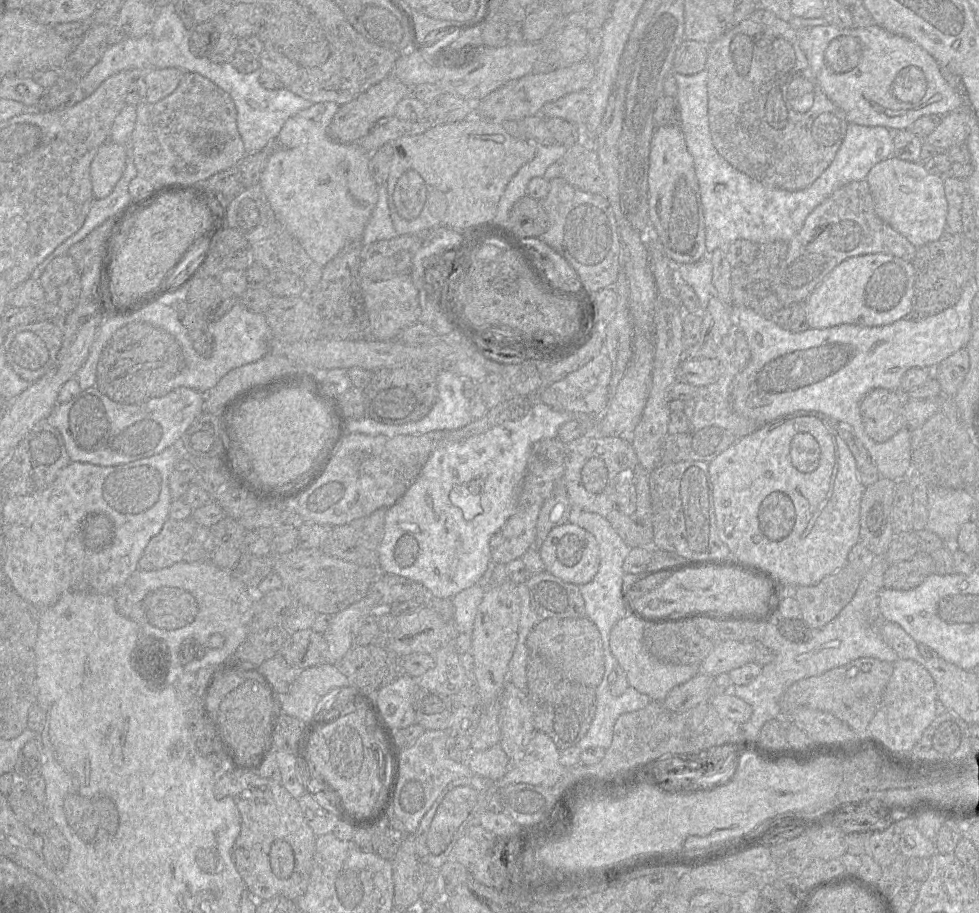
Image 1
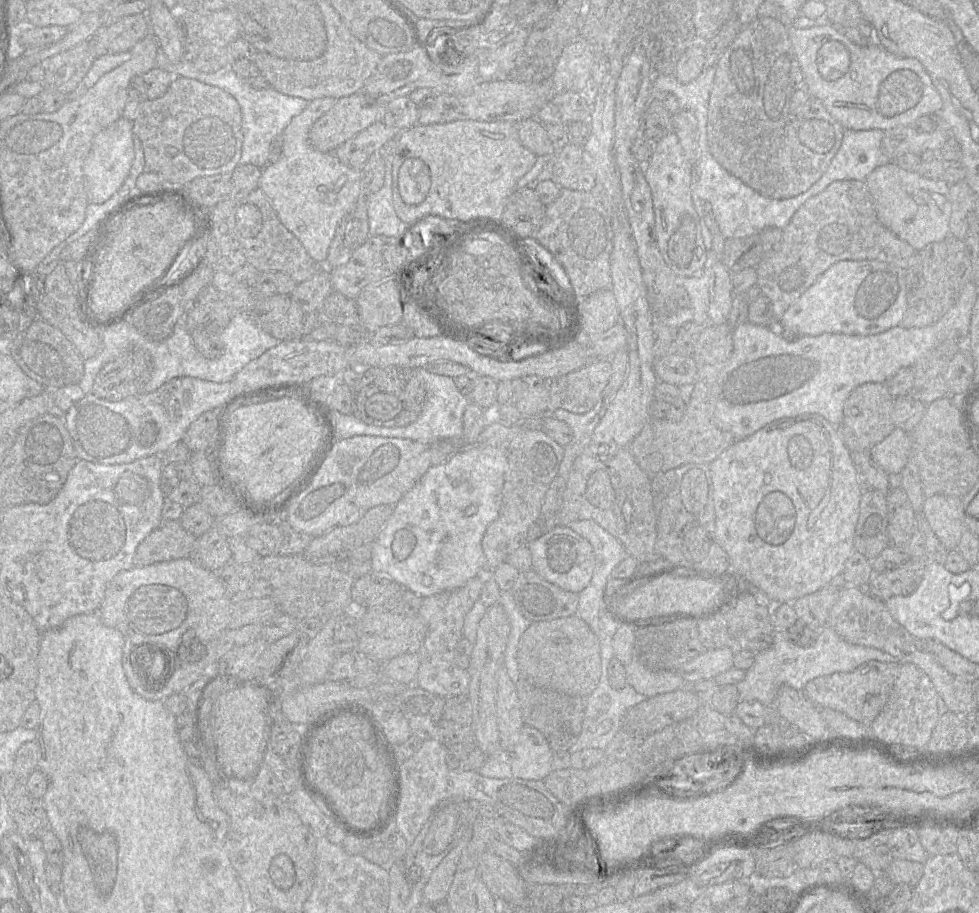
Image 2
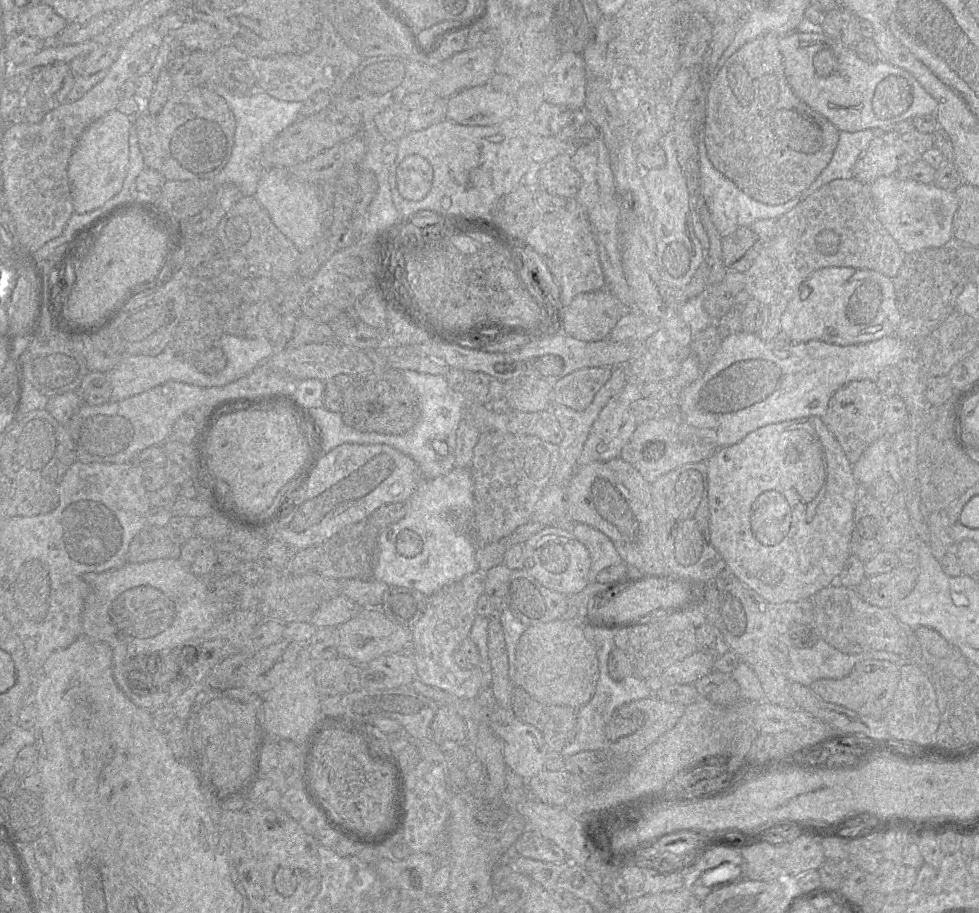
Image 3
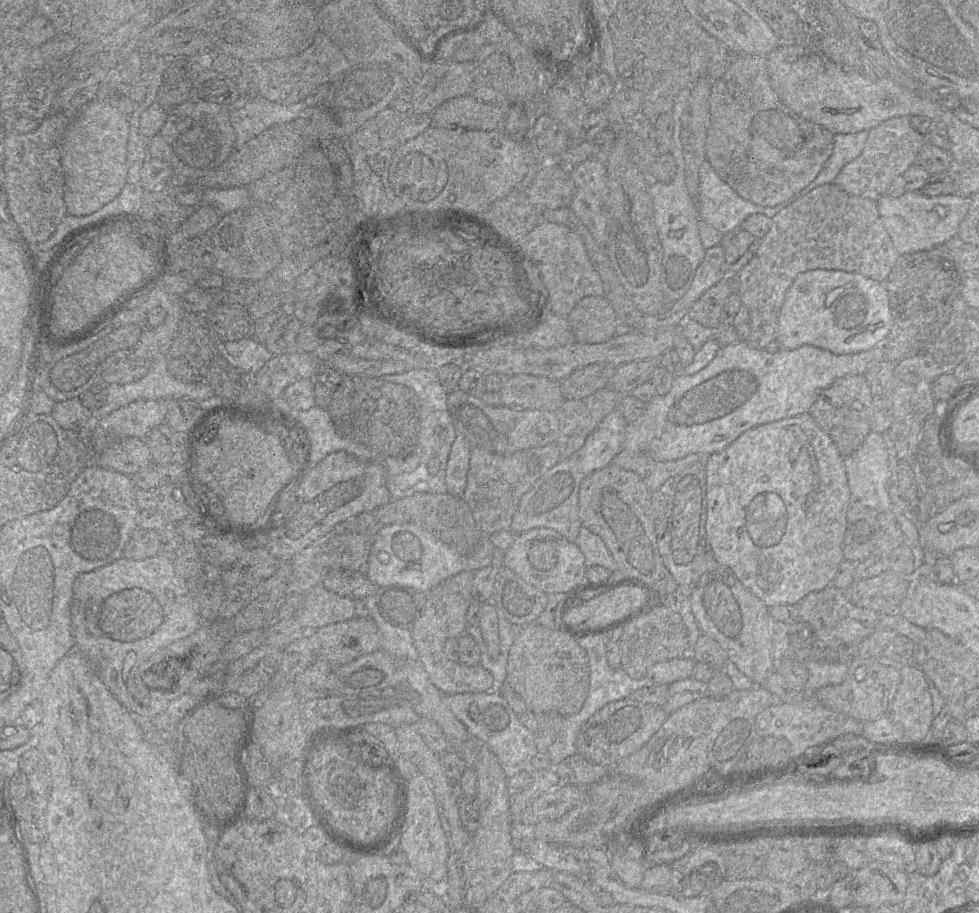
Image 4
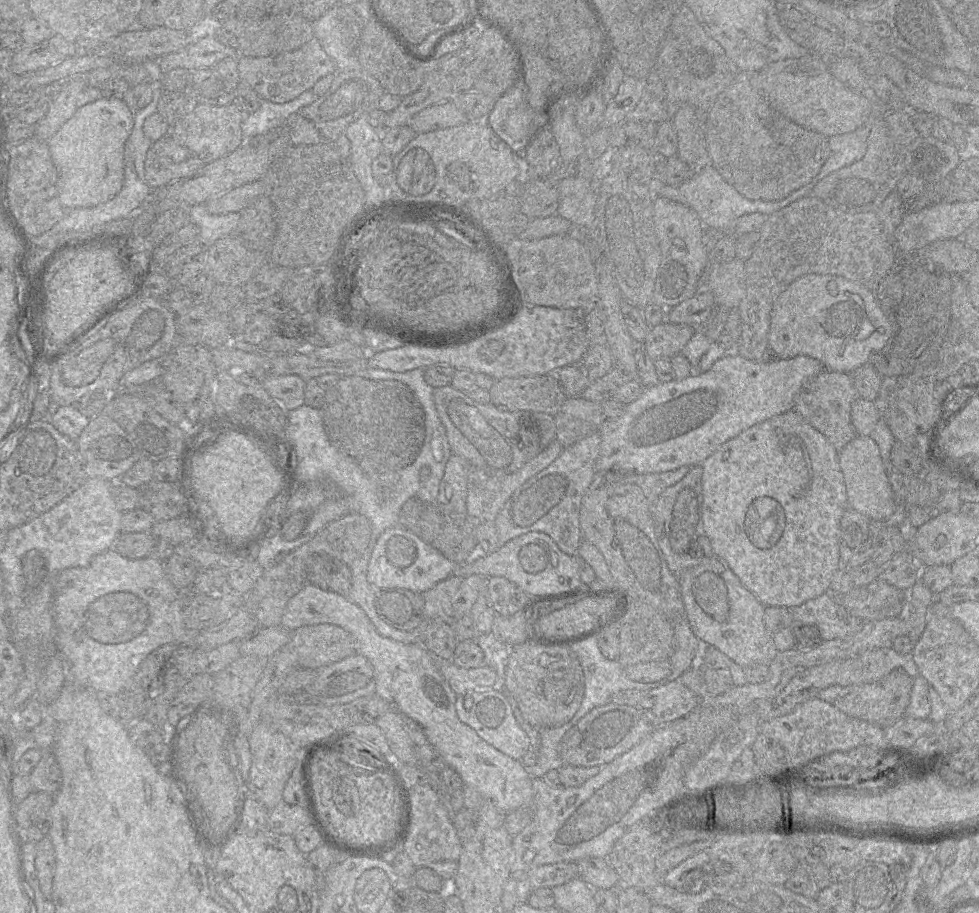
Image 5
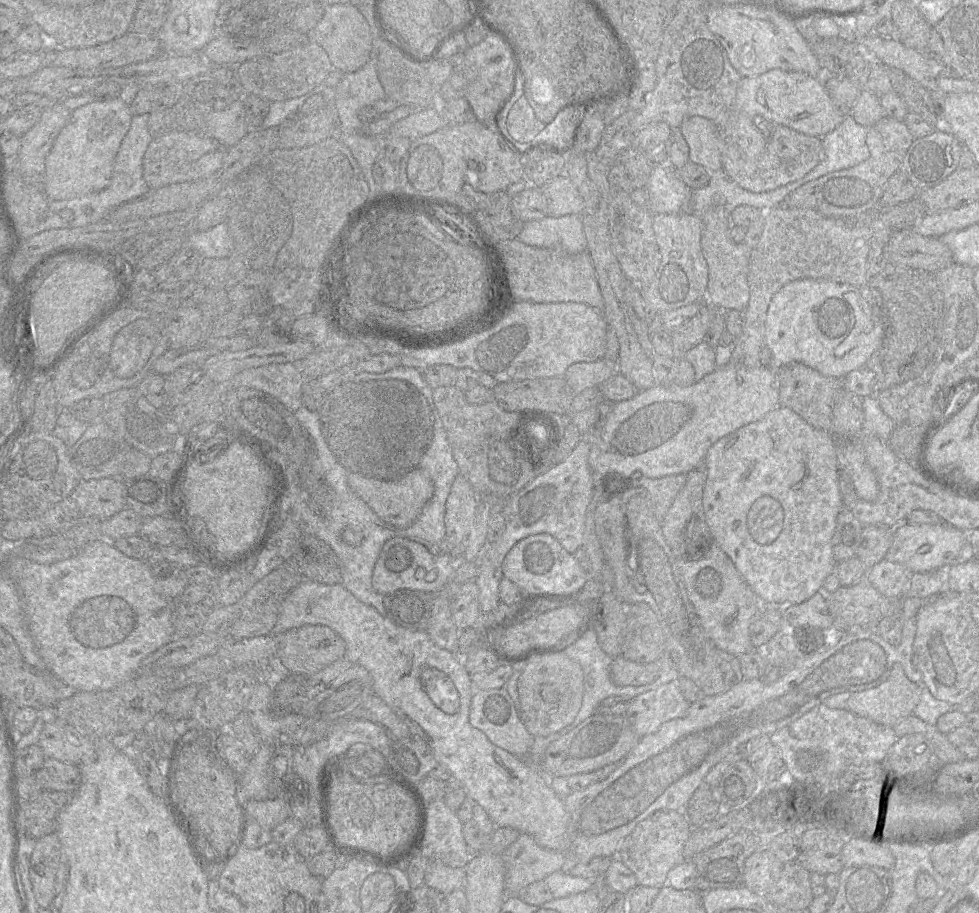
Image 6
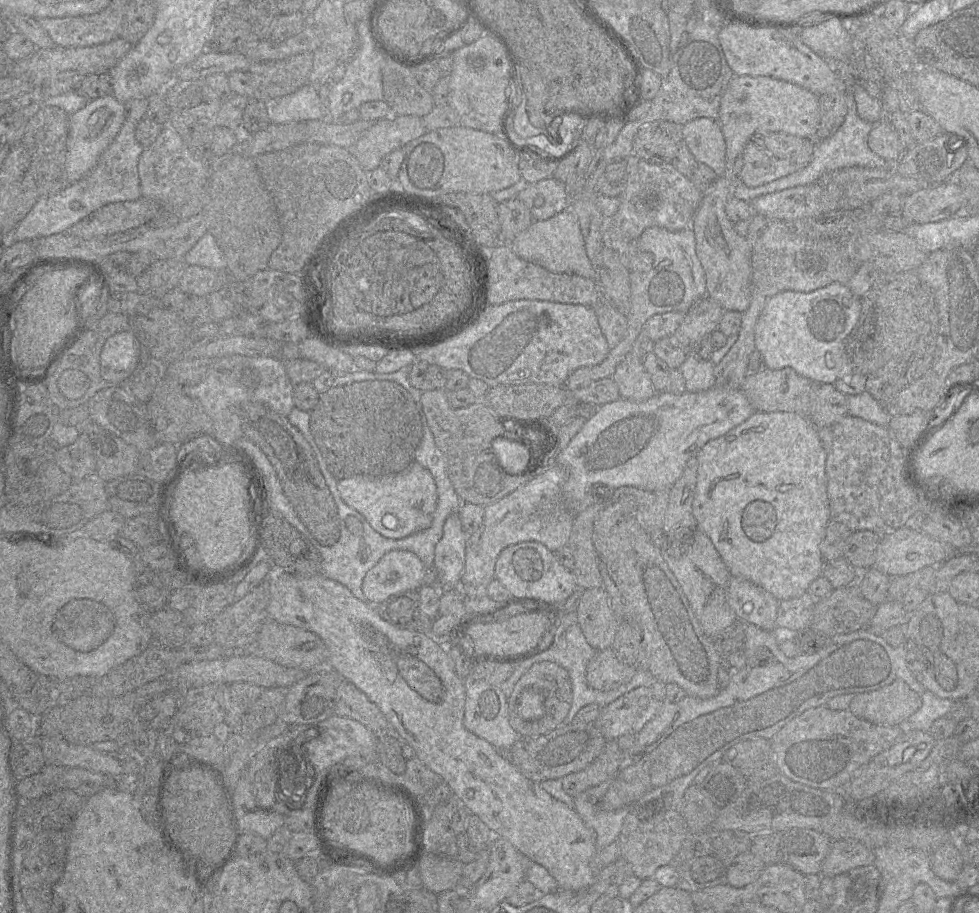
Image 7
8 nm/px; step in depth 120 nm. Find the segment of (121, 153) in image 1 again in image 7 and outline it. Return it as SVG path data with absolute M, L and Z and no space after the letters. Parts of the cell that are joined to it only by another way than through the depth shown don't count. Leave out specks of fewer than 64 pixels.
M113 95L90 100L83 108L70 116L65 159L68 184L82 179L91 172L100 155L120 131L125 120L124 103Z

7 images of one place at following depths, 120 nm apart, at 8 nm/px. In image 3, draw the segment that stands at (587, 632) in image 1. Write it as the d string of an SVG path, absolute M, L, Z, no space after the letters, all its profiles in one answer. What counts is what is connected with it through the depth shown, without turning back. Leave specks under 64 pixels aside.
M563 618L528 626L516 647L514 686L527 691L535 700L551 705L566 705L578 709L592 698L599 678L596 648L585 637L583 625Z

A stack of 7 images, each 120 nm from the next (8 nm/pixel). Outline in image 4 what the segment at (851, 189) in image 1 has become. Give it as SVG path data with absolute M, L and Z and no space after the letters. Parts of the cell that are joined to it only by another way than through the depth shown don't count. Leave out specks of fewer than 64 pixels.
M825 184L799 198L771 219L768 233L760 240L752 259L738 273L738 295L751 320L747 343L765 349L777 338L777 324L785 295L796 277L815 269L838 270L861 274L884 282L900 257L880 218L877 203L870 198L851 196L835 184Z

